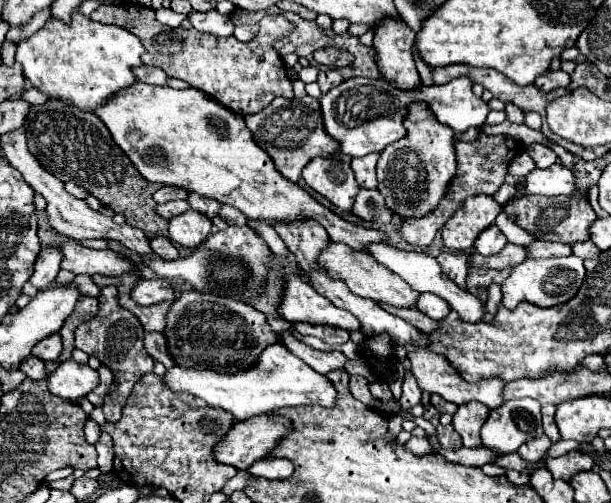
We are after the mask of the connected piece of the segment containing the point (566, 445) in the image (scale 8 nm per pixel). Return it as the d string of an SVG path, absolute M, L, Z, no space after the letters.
M559 440L559 442L555 442L555 444L549 448L547 456L549 456L549 458L551 458L551 456L561 456L561 454L571 452L571 450L577 450L579 446L587 446L587 444L583 444L583 442L573 442L573 440Z

